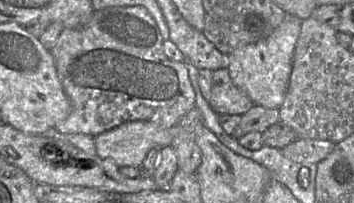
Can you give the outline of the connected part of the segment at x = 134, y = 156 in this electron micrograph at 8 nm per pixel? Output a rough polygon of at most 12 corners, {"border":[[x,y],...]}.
{"border":[[128,121],[95,136],[99,157],[138,168],[178,124]]}

